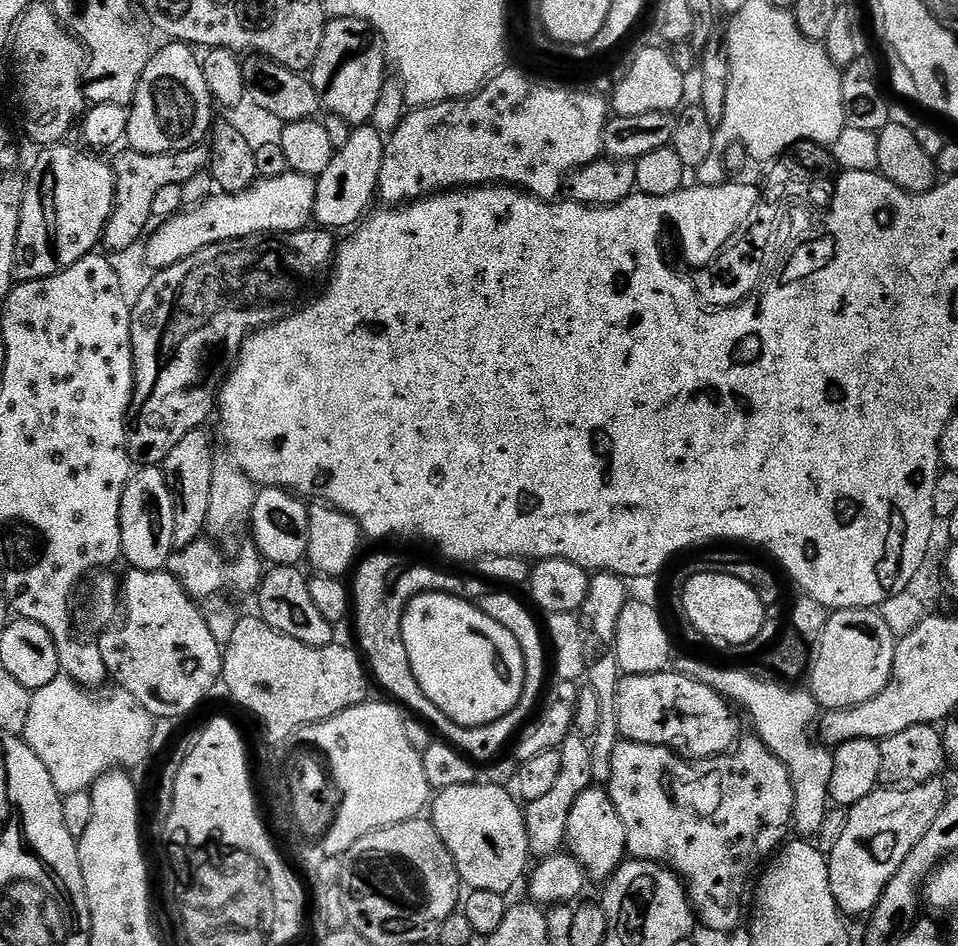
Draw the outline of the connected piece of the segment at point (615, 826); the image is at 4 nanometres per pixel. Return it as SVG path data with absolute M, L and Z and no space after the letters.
M590 787L580 794L570 810L570 818L566 822L566 848L567 851L579 862L589 881L600 880L607 882L610 877L620 869L626 859L628 843L626 842L626 826L622 826L622 818L618 818L618 810L614 810L608 793L603 787Z

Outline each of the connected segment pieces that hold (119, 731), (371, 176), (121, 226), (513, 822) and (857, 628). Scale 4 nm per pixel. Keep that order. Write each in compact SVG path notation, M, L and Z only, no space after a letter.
M61 674L50 686L32 693L22 739L38 754L42 766L50 770L50 778L61 797L87 792L98 777L116 769L132 770L148 756L153 716L123 688L111 687L95 692L81 688Z
M353 127L346 146L338 148L330 166L326 166L326 170L322 170L322 174L315 177L316 197L312 215L319 227L348 230L365 219L366 213L373 207L372 199L375 201L378 196L385 143L385 133L379 132L376 128Z
M204 146L170 154L142 154L124 150L112 164L112 173L116 176L116 201L112 207L112 219L104 230L103 243L108 243L116 252L126 251L140 235L145 235L144 227L152 220L150 205L154 203L154 194L158 194L158 190L163 190L165 186L182 186L190 182L207 162L208 148Z
M477 782L441 788L431 797L430 822L442 838L446 850L450 850L460 879L469 889L508 894L520 879L525 879L529 871L524 808L515 795L507 787L504 788Z
M841 608L833 611L810 656L810 691L824 710L856 708L870 702L892 677L897 641L879 611L870 608Z

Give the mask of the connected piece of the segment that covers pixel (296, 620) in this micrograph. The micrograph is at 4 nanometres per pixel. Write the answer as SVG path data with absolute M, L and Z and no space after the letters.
M276 566L265 571L259 588L254 593L254 599L260 609L258 615L274 630L302 642L306 646L324 648L333 643L334 626L314 606L314 598L310 598L309 577L300 573L296 566Z

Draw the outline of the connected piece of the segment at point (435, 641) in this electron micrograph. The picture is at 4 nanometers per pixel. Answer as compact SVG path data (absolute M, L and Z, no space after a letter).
M445 592L415 596L402 618L402 642L422 694L458 726L486 726L510 714L520 701L524 689L522 650L514 634L482 614L473 601Z

